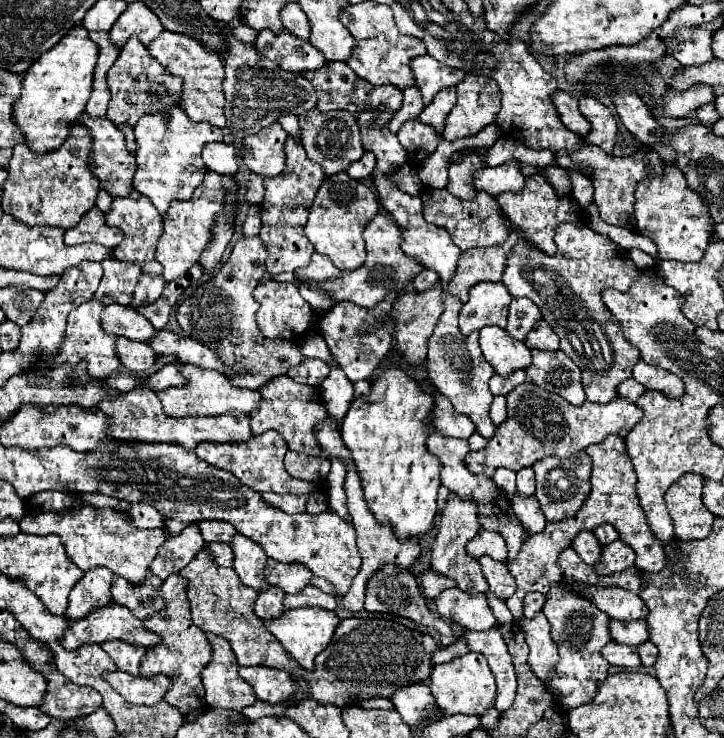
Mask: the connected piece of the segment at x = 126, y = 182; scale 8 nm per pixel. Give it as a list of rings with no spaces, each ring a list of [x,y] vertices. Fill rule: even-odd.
[[[86,112],[80,114],[78,122],[86,128],[90,128],[90,136],[92,136],[92,150],[90,150],[90,170],[92,174],[98,178],[100,188],[106,190],[110,196],[124,196],[130,194],[132,188],[132,174],[136,172],[136,162],[134,156],[128,154],[128,150],[124,150],[124,134],[118,130],[118,126],[108,118],[108,116],[100,116],[100,118],[92,118]]]

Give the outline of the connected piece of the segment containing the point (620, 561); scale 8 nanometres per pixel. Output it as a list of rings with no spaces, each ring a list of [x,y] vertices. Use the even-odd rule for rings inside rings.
[[[616,540],[612,544],[602,546],[602,560],[592,566],[592,570],[600,576],[610,576],[616,572],[624,572],[634,566],[634,552],[624,542]]]

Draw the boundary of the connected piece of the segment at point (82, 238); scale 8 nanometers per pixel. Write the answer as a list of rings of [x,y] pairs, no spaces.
[[[92,206],[92,210],[88,210],[88,214],[84,214],[84,218],[80,220],[80,226],[76,226],[64,234],[64,242],[68,242],[68,246],[94,242],[94,244],[102,244],[106,248],[114,248],[122,240],[124,240],[124,234],[116,228],[110,228],[104,222],[104,212],[98,206]]]

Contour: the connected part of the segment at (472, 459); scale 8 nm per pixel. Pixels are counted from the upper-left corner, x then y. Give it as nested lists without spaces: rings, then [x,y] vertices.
[[[532,382],[520,384],[508,394],[508,410],[508,420],[496,430],[488,446],[466,454],[464,464],[472,474],[492,478],[496,468],[510,468],[512,472],[518,472],[544,456],[570,458],[572,454],[586,450],[590,444],[602,442],[608,434],[624,438],[640,422],[640,408],[620,398],[614,398],[608,404],[594,404],[586,400],[582,406],[572,406],[558,394],[542,392]]]

